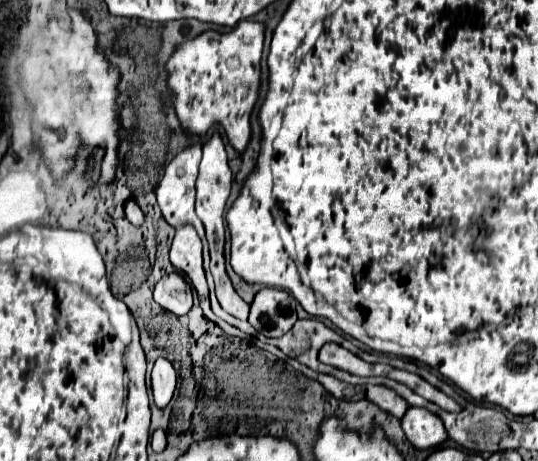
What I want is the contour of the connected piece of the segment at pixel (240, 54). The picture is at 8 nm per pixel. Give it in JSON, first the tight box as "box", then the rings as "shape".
{"box":[166,21,264,151],"shape":[[[242,21],[228,33],[206,31],[196,39],[178,45],[166,63],[168,87],[174,97],[174,109],[188,133],[204,135],[214,123],[222,123],[236,151],[244,151],[250,141],[250,111],[258,99],[260,57],[264,43],[264,25]]]}

